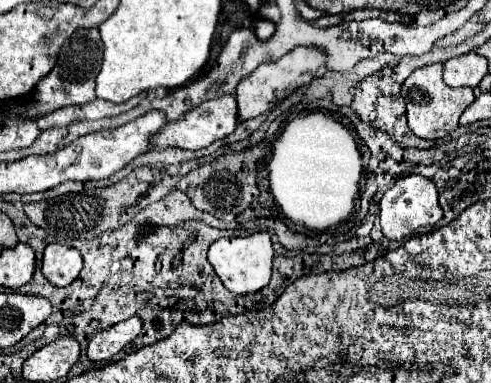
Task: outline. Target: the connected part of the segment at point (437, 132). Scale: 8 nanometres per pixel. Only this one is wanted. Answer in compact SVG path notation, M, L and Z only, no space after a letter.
M427 65L421 69L415 69L413 75L405 79L401 85L401 97L407 103L407 123L409 129L423 139L445 139L459 127L461 113L475 101L473 89L469 87L447 87L443 81L443 65Z

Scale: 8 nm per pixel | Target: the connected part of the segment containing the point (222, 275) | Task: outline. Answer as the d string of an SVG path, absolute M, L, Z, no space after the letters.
M253 233L249 237L235 237L235 239L217 239L209 247L209 263L213 265L217 277L231 293L237 295L261 291L271 279L271 261L273 261L273 247L269 233Z

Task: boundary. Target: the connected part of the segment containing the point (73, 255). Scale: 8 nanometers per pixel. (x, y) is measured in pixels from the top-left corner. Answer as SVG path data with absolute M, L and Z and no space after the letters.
M51 243L43 255L43 275L55 287L71 285L83 267L81 253L73 247Z

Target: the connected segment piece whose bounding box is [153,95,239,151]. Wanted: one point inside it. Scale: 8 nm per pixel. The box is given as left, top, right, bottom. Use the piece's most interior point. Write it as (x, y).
(213, 120)

